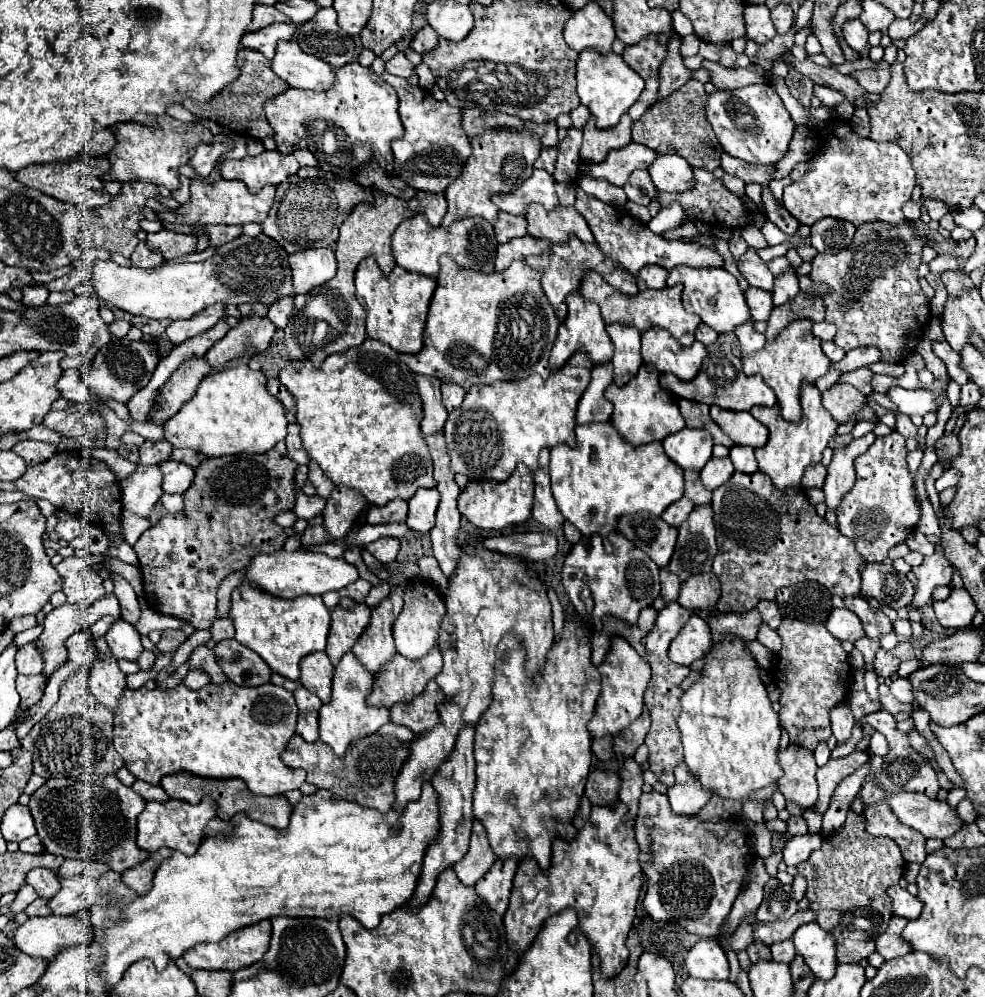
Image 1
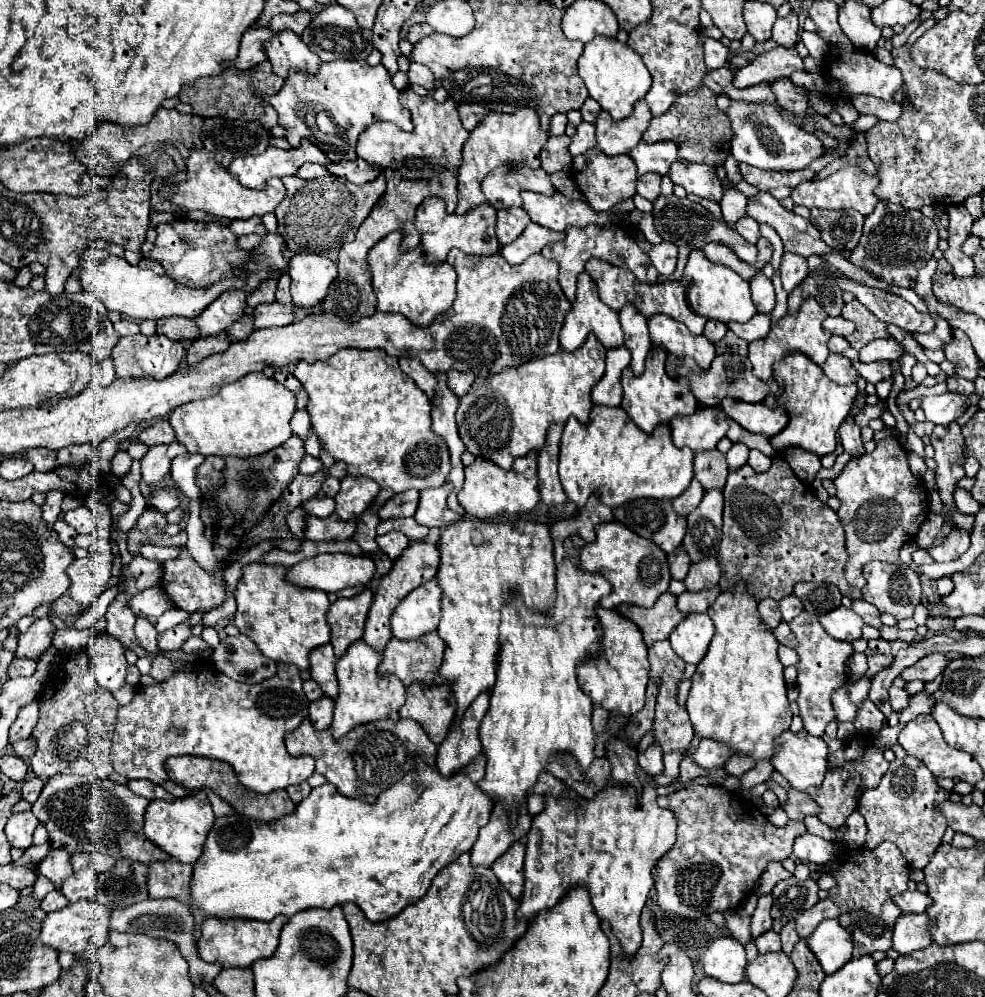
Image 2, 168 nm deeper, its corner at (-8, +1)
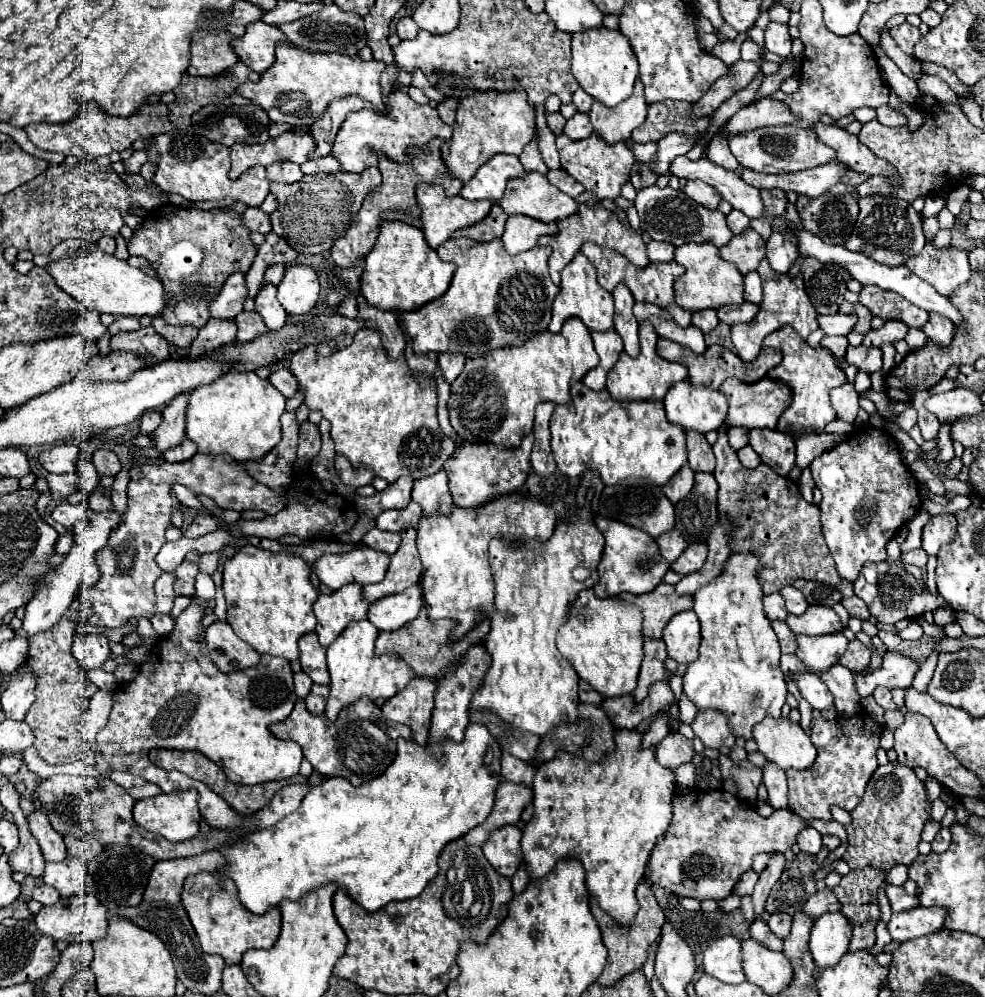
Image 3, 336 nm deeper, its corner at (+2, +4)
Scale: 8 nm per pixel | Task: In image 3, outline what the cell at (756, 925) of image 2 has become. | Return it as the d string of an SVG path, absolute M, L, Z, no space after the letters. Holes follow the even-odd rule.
M779 853L779 855L773 855L769 865L759 873L759 881L757 881L755 891L751 895L751 901L753 901L757 917L765 911L765 901L769 897L769 891L779 881L779 877L783 873L783 867L785 867L785 857Z

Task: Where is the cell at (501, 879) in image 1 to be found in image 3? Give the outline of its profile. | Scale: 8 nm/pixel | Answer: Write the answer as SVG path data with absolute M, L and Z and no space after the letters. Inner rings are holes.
M505 825L505 829L497 829L489 843L483 845L483 853L493 869L511 879L521 865L521 829L515 825Z

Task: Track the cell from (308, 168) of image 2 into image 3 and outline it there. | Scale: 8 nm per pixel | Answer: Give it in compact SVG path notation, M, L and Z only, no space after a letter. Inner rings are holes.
M281 161L281 163L267 165L267 177L269 181L277 181L277 183L295 183L303 179L303 171L301 171L301 165L297 163Z

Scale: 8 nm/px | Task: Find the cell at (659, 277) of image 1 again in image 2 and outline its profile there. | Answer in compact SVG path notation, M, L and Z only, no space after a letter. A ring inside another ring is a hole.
M661 242L657 246L651 246L649 258L659 274L671 276L675 272L675 266L677 266L677 254L679 254L679 248L675 244Z

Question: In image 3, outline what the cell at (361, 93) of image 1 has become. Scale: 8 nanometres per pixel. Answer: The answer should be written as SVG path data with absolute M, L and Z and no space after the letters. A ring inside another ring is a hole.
M285 43L277 45L275 49L275 63L269 71L261 75L259 83L245 83L237 89L237 93L245 99L259 103L271 121L275 123L289 123L295 133L303 133L303 127L311 127L315 119L319 119L325 109L341 97L357 95L365 101L373 103L377 111L385 109L379 75L385 69L383 61L363 61L361 57L347 57L339 53L307 53L297 47L289 47Z

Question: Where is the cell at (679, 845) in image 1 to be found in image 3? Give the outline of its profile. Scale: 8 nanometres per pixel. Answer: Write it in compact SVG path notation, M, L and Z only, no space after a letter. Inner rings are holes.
M723 789L691 791L685 795L675 793L673 819L667 833L651 851L647 879L677 897L721 901L733 893L739 877L751 869L757 853L789 851L803 827L803 819L789 809L779 809L773 811L771 817L761 817L753 805Z

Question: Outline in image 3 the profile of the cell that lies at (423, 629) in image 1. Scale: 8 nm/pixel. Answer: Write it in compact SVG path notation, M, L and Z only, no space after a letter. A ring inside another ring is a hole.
M413 585L403 593L395 593L377 601L377 605L369 605L367 619L379 631L397 631L407 623L411 623L413 619L417 619L421 607L423 607L421 587Z

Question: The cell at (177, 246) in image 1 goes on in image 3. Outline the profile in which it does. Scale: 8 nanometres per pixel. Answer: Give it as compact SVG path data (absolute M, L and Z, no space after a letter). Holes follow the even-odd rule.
M163 205L153 209L151 213L147 211L141 229L133 233L127 247L129 255L141 255L151 263L161 283L165 285L165 291L169 293L169 297L173 297L173 305L165 309L161 317L171 325L193 325L197 329L201 329L209 321L209 311L207 311L209 301L221 291L221 285L227 281L227 277L235 271L247 273L257 255L257 247L249 239L249 229L241 223L241 213L225 209L203 211L177 205Z

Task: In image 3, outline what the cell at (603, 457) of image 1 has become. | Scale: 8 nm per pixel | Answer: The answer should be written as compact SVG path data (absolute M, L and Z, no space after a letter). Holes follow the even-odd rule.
M581 381L573 383L571 399L573 407L565 409L557 405L551 417L553 457L557 469L567 479L577 481L585 471L593 469L601 473L605 485L629 481L665 485L687 463L685 431L669 425L663 401L641 401L639 409L635 405L629 413L625 405L617 405L617 401L609 397L609 391L591 391Z

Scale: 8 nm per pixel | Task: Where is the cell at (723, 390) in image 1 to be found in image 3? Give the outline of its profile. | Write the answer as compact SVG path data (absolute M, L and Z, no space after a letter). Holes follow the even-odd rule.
M659 339L657 341L657 355L671 361L671 363L681 363L689 369L689 379L695 387L709 387L709 389L717 389L725 379L729 377L735 377L743 383L753 383L753 381L759 381L767 375L769 369L777 367L781 363L781 353L777 351L771 351L771 349L763 349L761 351L761 357L757 357L755 365L745 365L733 351L721 347L721 345L711 345L703 355L695 355L695 353L689 353L689 349L681 347L681 345L673 345L673 341L665 341L665 339Z

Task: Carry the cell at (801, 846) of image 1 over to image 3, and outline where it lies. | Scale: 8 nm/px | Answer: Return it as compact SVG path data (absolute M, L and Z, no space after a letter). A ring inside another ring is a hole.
M805 827L799 835L797 835L797 849L801 853L809 853L809 855L815 855L819 853L821 849L821 835L813 829L813 827Z

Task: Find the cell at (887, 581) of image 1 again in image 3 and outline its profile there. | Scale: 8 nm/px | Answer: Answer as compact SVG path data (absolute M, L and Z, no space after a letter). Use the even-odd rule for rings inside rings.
M901 561L867 563L865 569L861 569L853 587L855 587L855 595L865 601L871 615L879 623L889 623L889 625L897 623L899 619L915 619L925 611L933 611L945 605L945 601L939 595L931 595L927 591L925 583L919 583L911 573L907 573Z

